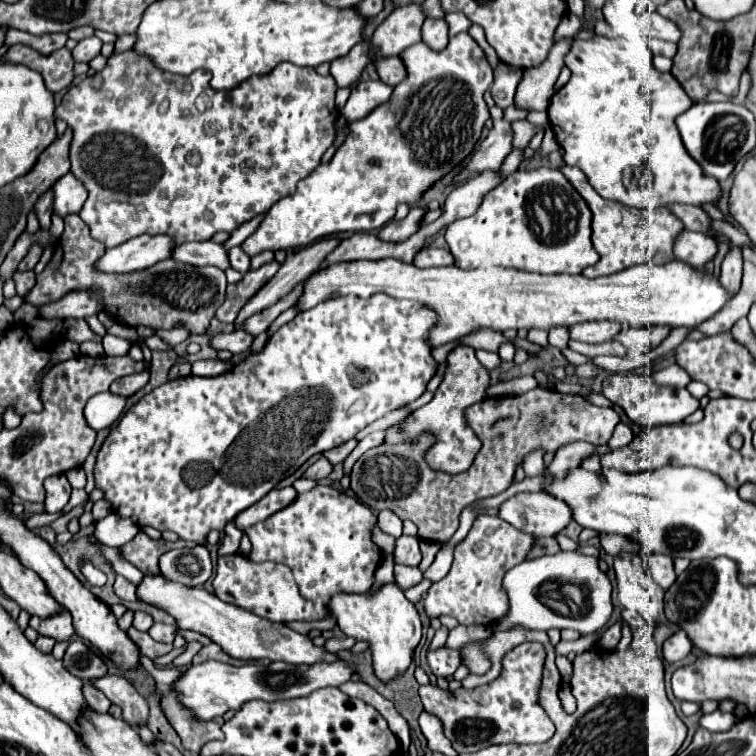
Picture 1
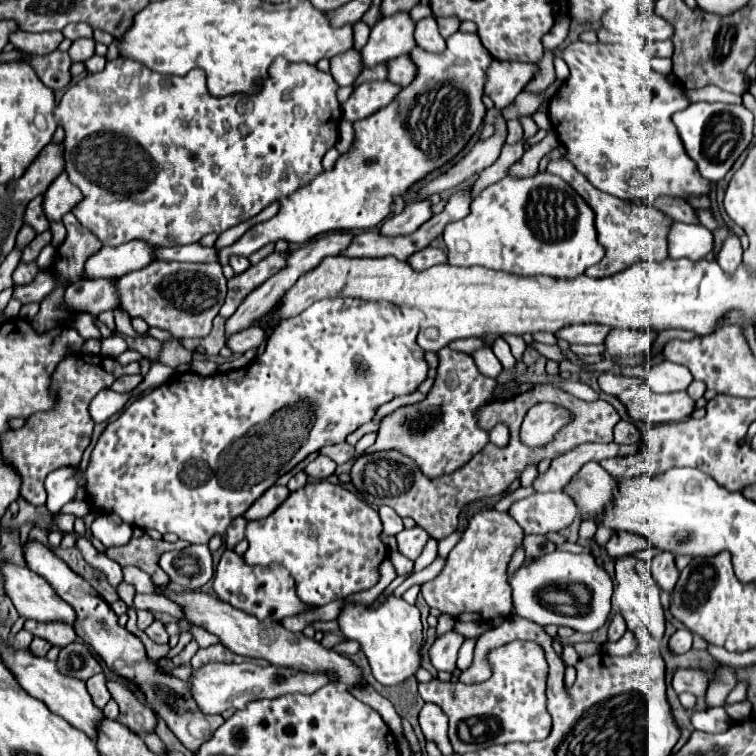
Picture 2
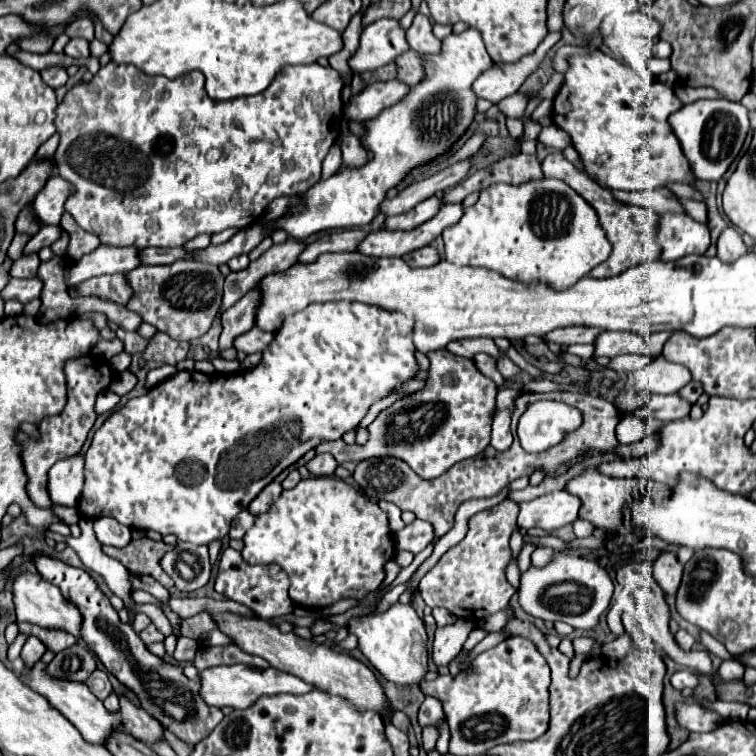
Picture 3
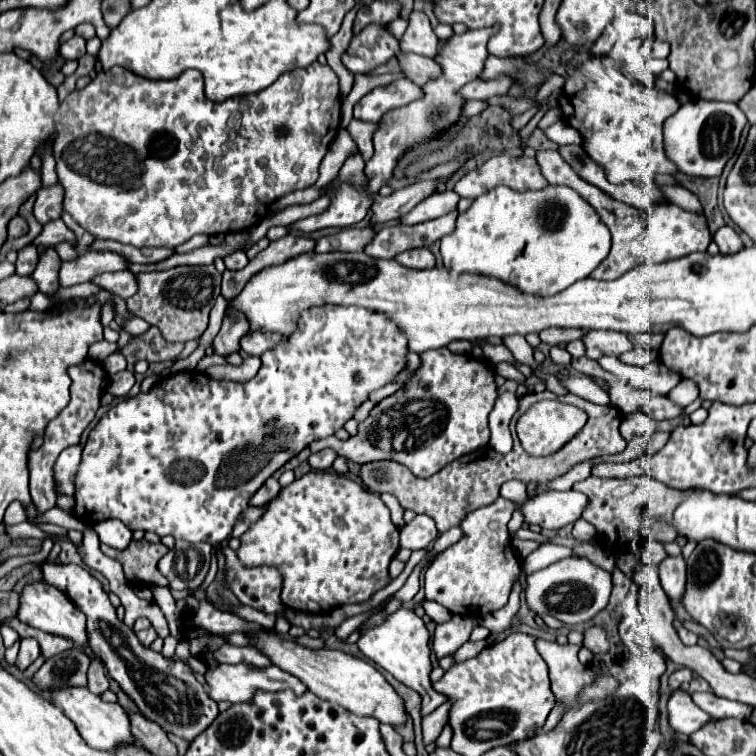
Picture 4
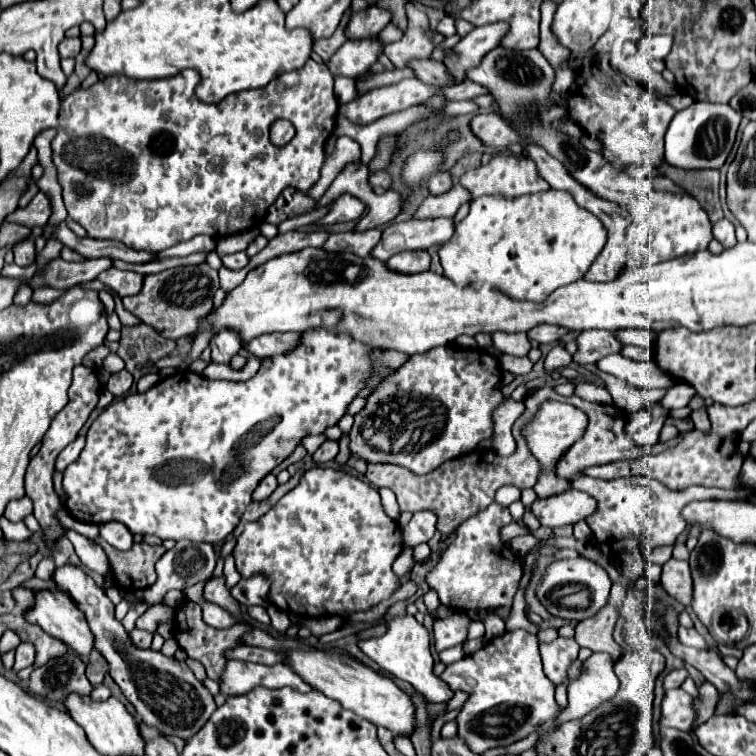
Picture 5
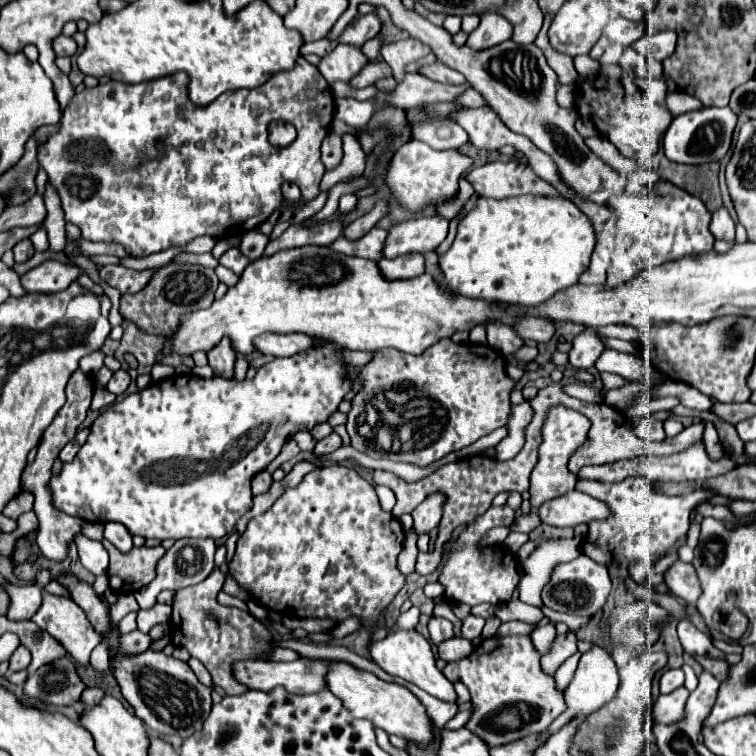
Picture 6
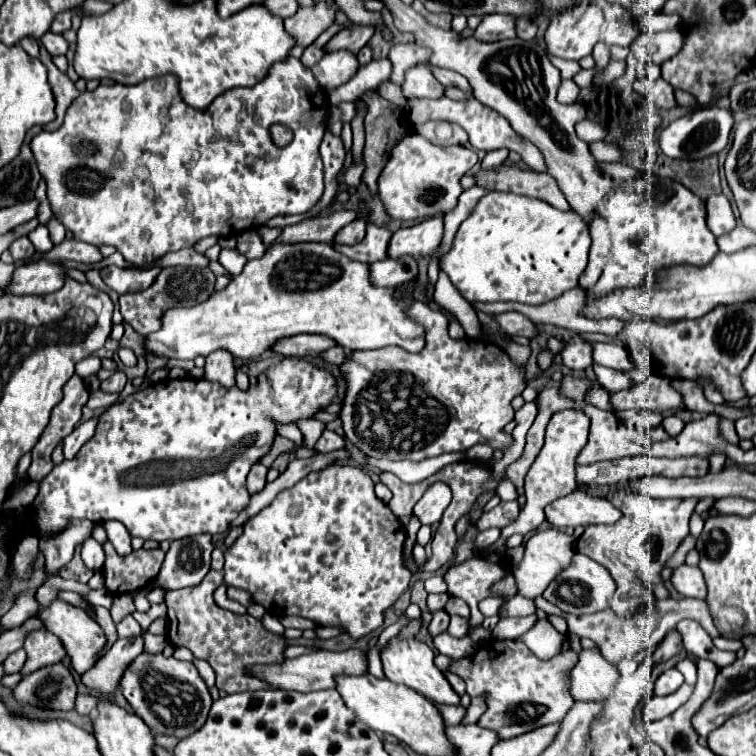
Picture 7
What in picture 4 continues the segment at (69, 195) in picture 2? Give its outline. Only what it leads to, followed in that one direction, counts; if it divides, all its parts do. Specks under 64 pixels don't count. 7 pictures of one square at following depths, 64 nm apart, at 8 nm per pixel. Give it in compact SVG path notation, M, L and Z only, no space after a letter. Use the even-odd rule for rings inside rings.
M62 184L40 188L38 200L34 202L34 216L38 218L38 222L48 224L52 220L58 220L62 214L62 200L64 200Z

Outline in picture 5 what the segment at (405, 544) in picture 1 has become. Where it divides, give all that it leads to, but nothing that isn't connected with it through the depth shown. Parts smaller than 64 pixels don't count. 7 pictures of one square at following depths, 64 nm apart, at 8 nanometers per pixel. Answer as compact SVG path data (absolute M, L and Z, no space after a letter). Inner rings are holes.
M428 510L416 512L412 516L412 520L410 520L410 524L402 530L402 542L404 542L404 546L414 548L418 544L428 542L434 536L434 532L436 532L436 520L438 518L436 518L434 512L428 512Z

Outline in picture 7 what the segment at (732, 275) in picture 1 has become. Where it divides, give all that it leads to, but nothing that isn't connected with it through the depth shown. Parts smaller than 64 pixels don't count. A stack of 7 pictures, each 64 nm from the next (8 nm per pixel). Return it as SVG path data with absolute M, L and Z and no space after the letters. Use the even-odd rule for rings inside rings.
M724 194L710 196L708 202L706 202L706 208L708 208L708 228L712 230L712 234L716 238L734 230L736 220L734 220L734 214L732 214L730 202L726 200Z

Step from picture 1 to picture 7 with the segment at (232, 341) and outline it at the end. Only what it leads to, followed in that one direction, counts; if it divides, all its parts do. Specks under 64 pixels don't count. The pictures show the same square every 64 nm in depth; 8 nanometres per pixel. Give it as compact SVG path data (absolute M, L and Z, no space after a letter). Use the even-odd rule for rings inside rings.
M296 334L296 336L288 336L288 338L280 340L280 344L276 344L276 348L270 348L270 350L278 352L282 356L310 356L310 358L316 358L320 352L324 352L332 346L336 346L336 342L332 342L326 336Z

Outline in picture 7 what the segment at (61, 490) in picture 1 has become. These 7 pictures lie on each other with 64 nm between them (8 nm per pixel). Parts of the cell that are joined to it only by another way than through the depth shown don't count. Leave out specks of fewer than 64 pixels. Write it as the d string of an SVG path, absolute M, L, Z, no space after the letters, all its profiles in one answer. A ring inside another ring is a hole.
M96 418L88 420L88 422L80 422L76 426L76 430L64 440L64 458L74 458L78 454L78 450L94 436L96 430Z

